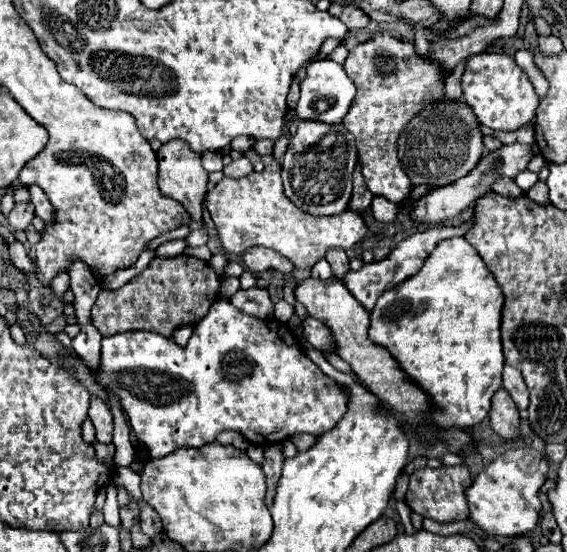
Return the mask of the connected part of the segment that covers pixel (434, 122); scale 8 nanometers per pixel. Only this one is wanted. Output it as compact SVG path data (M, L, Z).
M447 97L427 103L425 109L401 131L401 137L397 137L397 155L401 157L401 167L409 173L413 187L443 187L465 177L479 161L481 151L483 133L475 113L467 103Z

